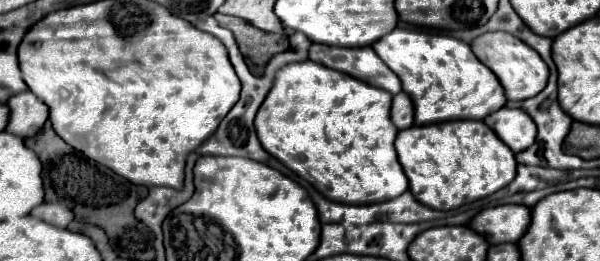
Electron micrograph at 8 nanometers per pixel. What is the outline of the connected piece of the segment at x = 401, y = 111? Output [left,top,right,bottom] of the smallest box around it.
[391,92,415,130]

